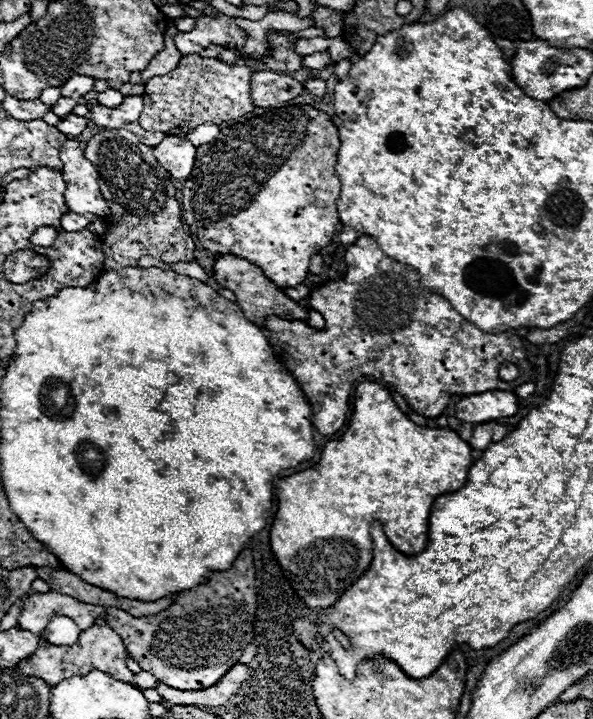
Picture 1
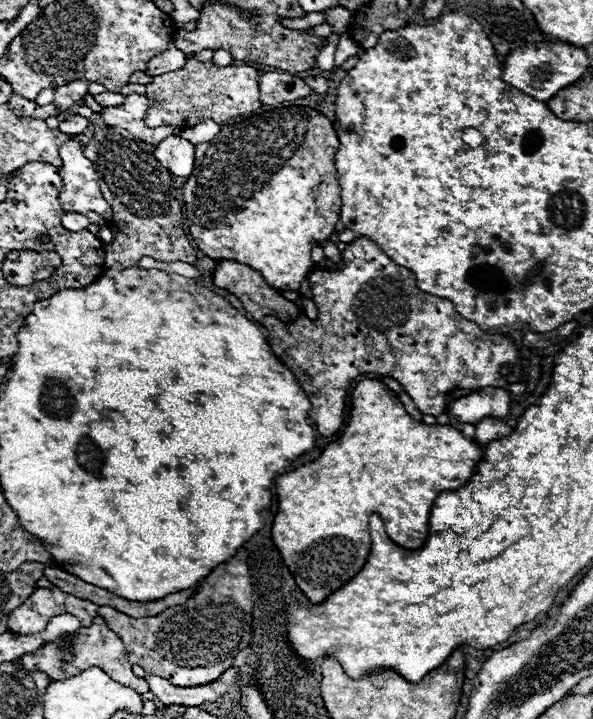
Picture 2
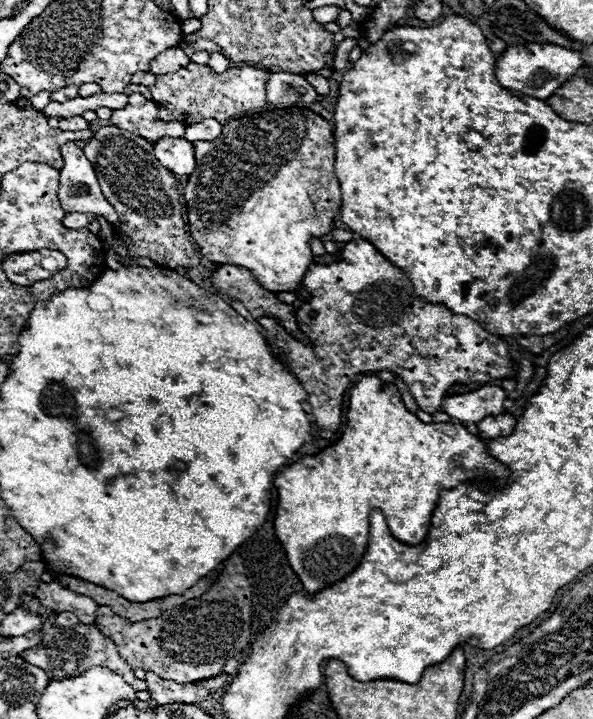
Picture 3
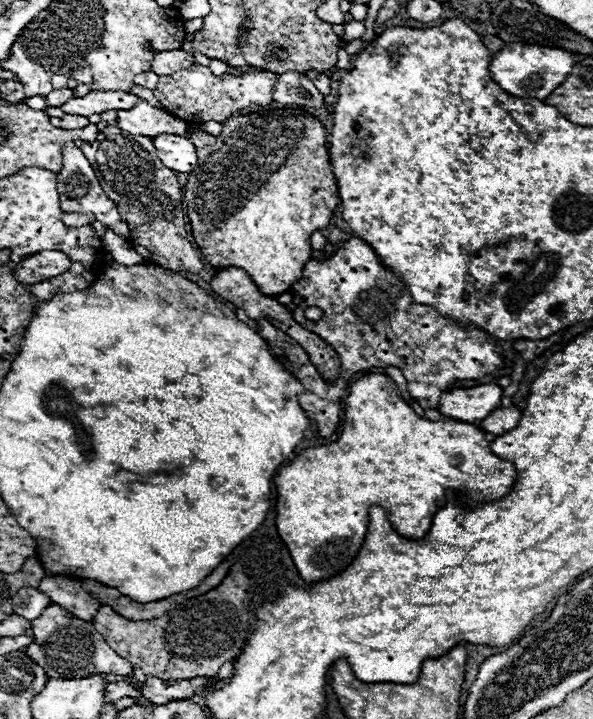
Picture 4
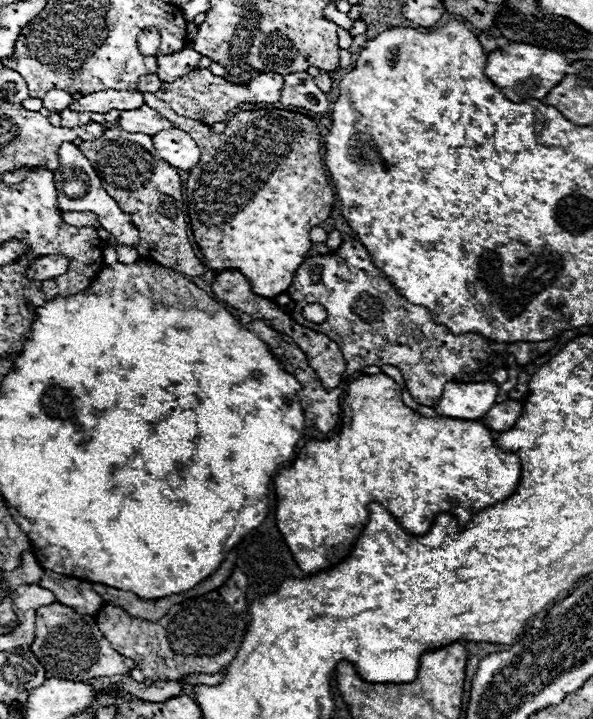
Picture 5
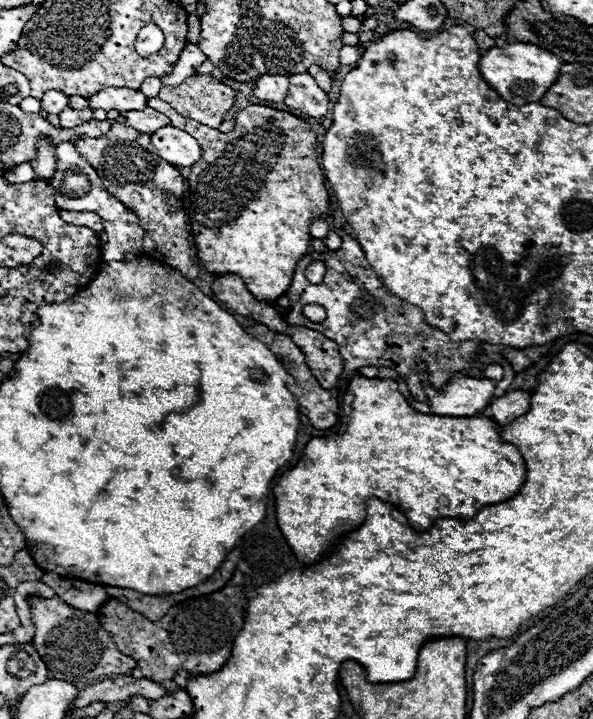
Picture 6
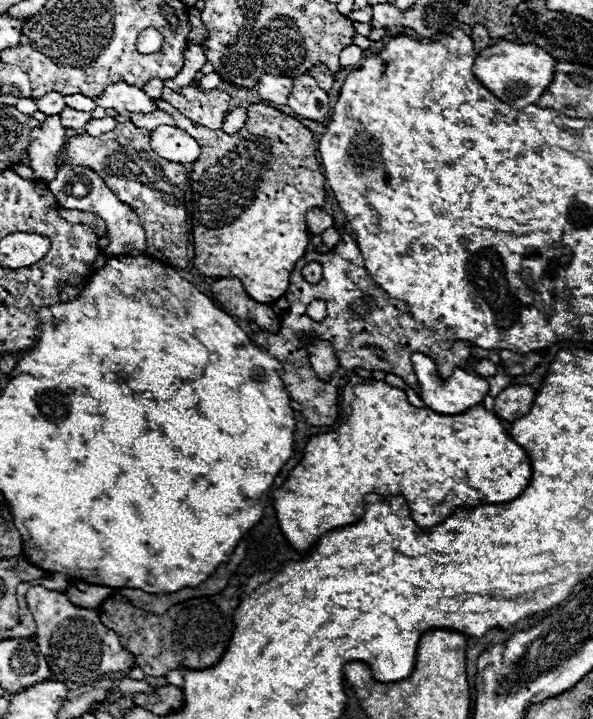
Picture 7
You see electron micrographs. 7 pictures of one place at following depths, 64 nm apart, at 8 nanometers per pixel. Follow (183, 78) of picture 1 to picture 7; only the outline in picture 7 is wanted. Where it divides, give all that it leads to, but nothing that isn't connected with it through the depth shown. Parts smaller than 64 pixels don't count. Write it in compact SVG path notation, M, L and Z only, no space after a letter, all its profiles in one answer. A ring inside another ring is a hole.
M264 74L258 80L258 94L264 100L270 100L274 104L286 104L288 96L292 90L292 80L286 76L272 76L272 74ZM198 82L188 84L188 88L182 88L180 92L172 92L170 88L164 88L160 98L172 104L176 110L180 110L192 122L198 122L210 130L222 128L222 122L226 118L232 100L230 94L220 88L200 90Z

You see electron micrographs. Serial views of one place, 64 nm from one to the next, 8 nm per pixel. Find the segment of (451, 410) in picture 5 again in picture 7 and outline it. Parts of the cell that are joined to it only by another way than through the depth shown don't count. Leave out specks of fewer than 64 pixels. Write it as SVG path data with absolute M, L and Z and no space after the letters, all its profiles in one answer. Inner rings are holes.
M416 352L412 356L412 364L414 364L414 372L416 372L416 378L418 378L418 386L420 386L420 398L424 400L424 404L438 412L438 414L462 414L462 412L468 412L470 408L478 406L484 402L484 396L488 394L490 390L490 384L480 378L480 376L472 376L468 372L464 372L462 368L456 368L456 372L452 372L450 378L442 380L436 372L436 364L432 358L428 356L422 356L420 352Z

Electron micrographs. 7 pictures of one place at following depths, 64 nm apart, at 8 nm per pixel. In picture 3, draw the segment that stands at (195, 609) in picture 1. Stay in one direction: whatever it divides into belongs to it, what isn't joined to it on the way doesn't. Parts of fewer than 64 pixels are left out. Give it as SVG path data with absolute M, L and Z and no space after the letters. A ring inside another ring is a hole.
M232 554L218 570L218 580L196 600L166 610L158 618L132 622L114 614L108 606L100 606L94 624L108 634L122 658L132 668L154 672L164 680L188 684L196 680L216 678L226 660L234 658L250 644L252 622L252 588L244 574L244 564L238 554Z

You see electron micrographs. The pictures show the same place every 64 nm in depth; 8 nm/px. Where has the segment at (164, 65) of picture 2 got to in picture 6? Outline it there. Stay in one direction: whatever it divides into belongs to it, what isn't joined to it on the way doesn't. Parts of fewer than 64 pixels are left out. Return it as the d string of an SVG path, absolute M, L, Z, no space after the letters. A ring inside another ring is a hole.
M186 44L186 48L182 50L182 54L178 56L176 64L172 66L170 74L164 74L160 80L162 84L168 86L176 86L180 82L184 82L190 74L194 74L198 70L198 66L206 60L206 56L200 52L200 48L196 44Z

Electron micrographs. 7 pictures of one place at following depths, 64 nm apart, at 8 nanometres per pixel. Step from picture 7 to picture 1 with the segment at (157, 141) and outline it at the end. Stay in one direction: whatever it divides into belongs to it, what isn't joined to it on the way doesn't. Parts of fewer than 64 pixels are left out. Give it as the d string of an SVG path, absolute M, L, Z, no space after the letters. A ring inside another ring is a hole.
M166 136L156 148L154 156L162 168L166 168L174 178L186 180L192 174L194 160L196 160L196 146L190 144L186 138Z

